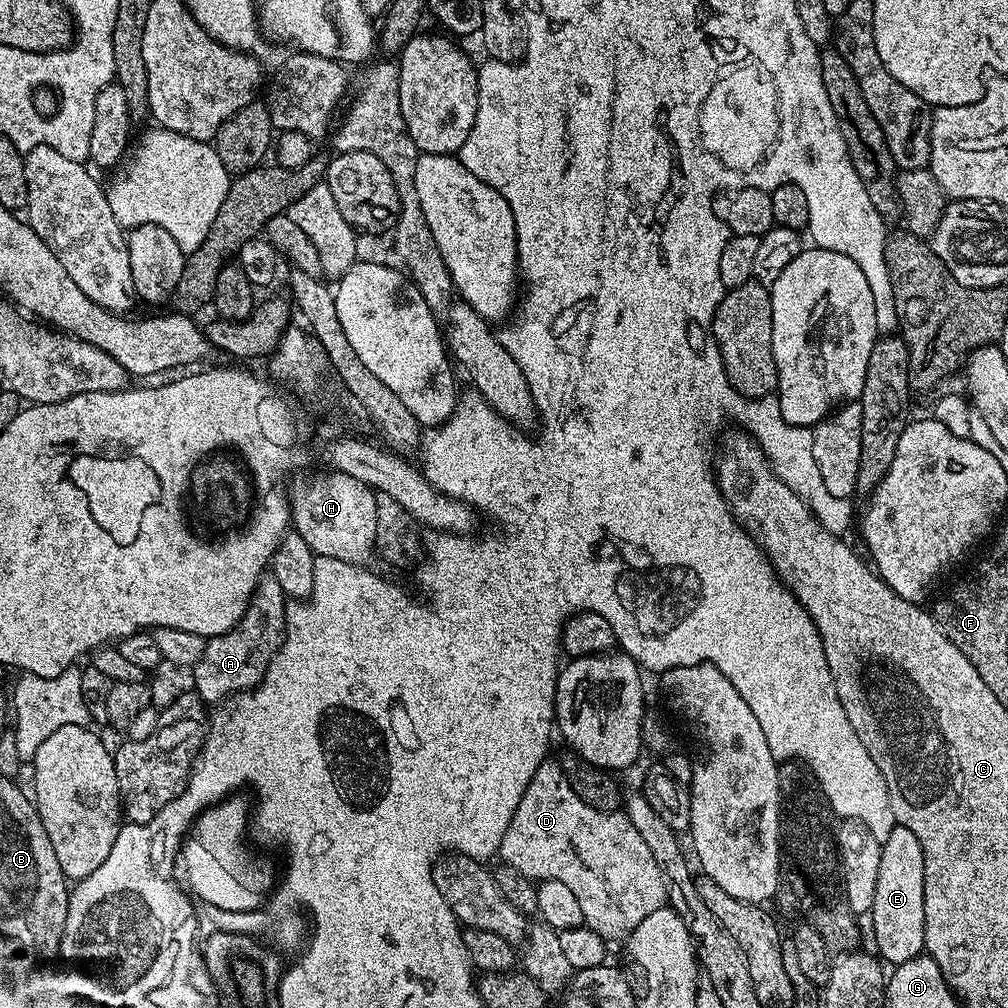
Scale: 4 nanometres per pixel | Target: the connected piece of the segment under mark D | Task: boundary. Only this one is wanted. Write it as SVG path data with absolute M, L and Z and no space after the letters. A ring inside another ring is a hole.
M552 758L544 759L538 766L538 770L534 770L534 776L530 778L530 784L526 786L526 790L518 802L518 808L514 810L514 816L510 818L510 824L506 826L506 834L502 834L498 856L503 863L514 866L514 870L518 870L518 874L526 874L526 878L530 881L557 880L566 885L578 897L586 927L597 932L601 941L604 942L608 942L608 940L627 941L630 933L638 926L638 922L642 922L642 918L646 918L646 914L654 914L654 910L665 907L670 891L670 885L665 880L658 862L654 862L654 854L650 854L650 846L646 846L642 834L638 834L638 830L634 828L634 822L630 822L627 811L603 812L602 810L594 810L594 806L586 806L586 802L582 802L582 798L578 798L578 794L574 794L570 782L564 777L564 771L560 769L559 763Z

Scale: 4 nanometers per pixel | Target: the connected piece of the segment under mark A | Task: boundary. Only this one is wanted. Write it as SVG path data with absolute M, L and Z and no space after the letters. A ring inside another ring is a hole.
M271 574L261 576L248 600L240 621L229 632L211 637L205 643L202 658L190 670L191 687L205 702L223 702L238 692L246 692L256 687L268 663L280 649L284 641L284 610L286 597L278 578Z

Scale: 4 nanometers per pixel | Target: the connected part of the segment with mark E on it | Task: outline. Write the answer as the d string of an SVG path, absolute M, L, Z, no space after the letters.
M896 824L886 837L886 842L880 845L880 853L882 858L878 861L878 883L874 890L874 906L870 913L872 936L876 939L875 951L879 959L895 966L902 962L910 962L910 958L924 952L926 898L922 845L911 830Z

